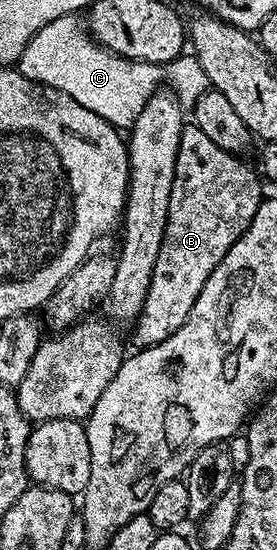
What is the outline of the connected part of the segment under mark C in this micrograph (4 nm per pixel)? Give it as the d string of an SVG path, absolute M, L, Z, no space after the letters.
M78 16L62 17L53 19L53 23L45 23L45 27L38 29L29 39L25 51L21 51L17 62L17 68L25 79L40 81L42 85L53 87L57 91L65 91L69 99L77 99L81 107L89 107L101 119L105 119L110 125L115 126L120 131L130 130L131 125L141 115L141 107L157 92L159 80L162 79L164 70L157 65L150 65L144 61L131 61L127 57L122 57L116 53L110 53L92 38L90 32L79 22Z

